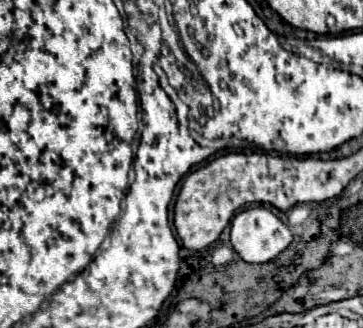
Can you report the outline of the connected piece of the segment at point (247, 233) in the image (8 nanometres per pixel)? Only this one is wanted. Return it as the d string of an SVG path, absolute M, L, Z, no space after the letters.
M264 206L238 212L232 220L230 242L246 262L270 262L292 242L290 228Z

